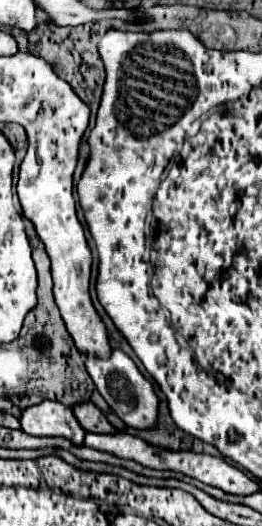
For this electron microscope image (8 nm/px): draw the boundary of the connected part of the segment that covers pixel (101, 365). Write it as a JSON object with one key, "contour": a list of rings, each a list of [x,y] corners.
{"contour":[[[113,351],[109,359],[95,359],[95,357],[85,357],[85,367],[101,393],[101,397],[109,403],[113,413],[127,423],[133,429],[153,429],[157,427],[157,413],[159,413],[159,399],[153,389],[153,385],[139,373],[135,363],[123,353],[123,351]]]}

